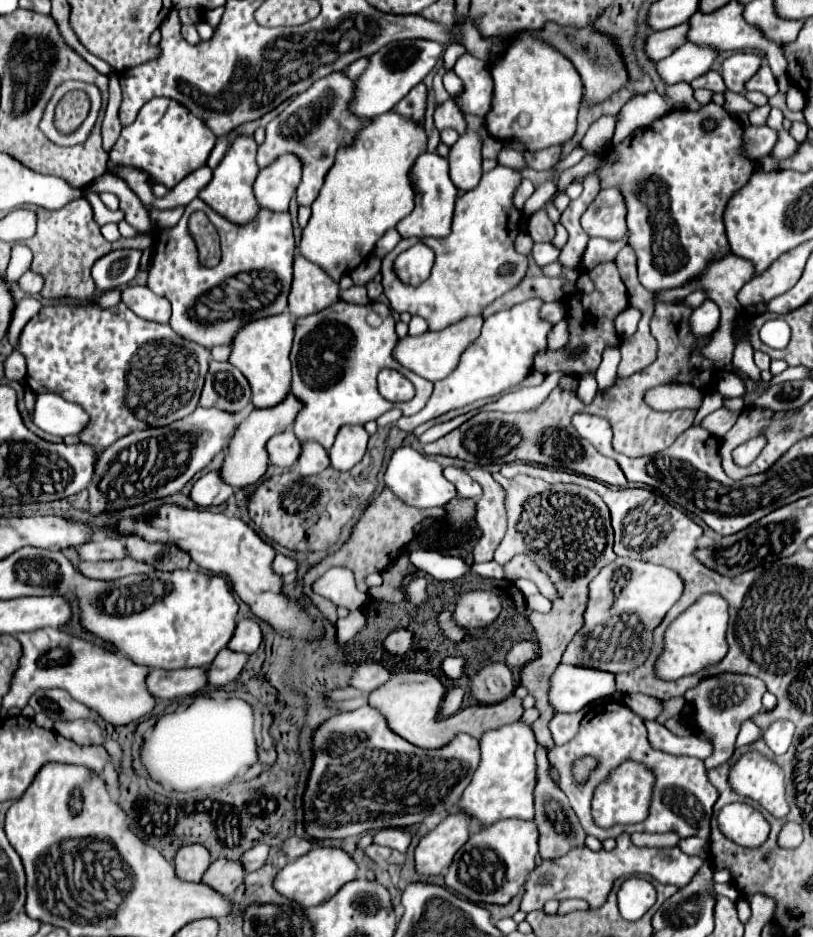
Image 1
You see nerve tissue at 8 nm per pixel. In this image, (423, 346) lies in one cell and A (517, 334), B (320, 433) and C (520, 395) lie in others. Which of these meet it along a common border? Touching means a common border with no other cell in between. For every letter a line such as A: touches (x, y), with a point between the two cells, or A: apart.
A: touches (462, 355)
B: touches (407, 367)
C: apart

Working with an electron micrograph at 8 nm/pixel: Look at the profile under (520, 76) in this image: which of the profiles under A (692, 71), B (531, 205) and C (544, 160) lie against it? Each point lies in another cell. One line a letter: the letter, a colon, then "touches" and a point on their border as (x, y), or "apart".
A: apart
B: apart
C: touches (543, 149)

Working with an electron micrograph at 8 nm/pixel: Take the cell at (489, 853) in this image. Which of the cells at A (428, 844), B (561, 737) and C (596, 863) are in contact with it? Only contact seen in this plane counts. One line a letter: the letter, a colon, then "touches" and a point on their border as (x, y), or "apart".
A: touches (457, 852)
B: apart
C: touches (527, 878)

